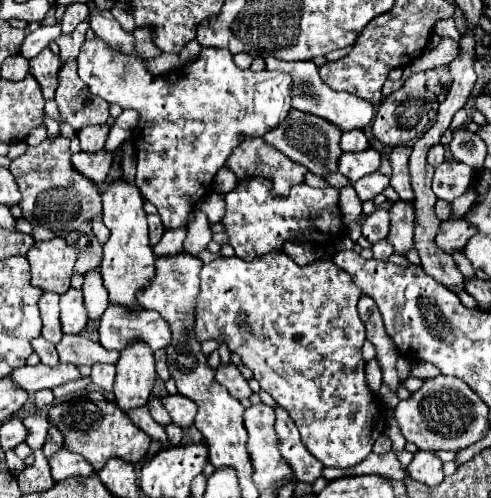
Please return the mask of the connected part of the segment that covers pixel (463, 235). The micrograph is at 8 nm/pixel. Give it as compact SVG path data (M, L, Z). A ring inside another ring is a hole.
M464 220L442 222L436 234L436 246L446 254L454 254L456 250L464 248L464 244L472 238L472 232L474 228L470 224L464 224Z

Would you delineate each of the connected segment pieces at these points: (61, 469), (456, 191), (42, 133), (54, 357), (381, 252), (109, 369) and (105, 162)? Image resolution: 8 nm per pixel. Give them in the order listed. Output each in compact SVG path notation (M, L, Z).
M62 448L56 456L52 456L50 462L50 470L52 470L52 478L56 482L64 482L66 478L76 478L76 480L86 480L92 478L96 472L94 468L80 456L80 454L72 454L66 448Z
M448 160L436 168L434 180L432 180L432 190L438 198L452 202L454 198L462 196L468 190L470 180L472 180L470 166L456 162L456 160Z
M40 126L32 130L26 138L29 146L37 146L47 139L47 130L44 126Z
M38 336L38 338L32 340L32 348L40 356L40 362L42 364L46 364L46 366L58 366L60 364L56 348L50 342L46 342L42 336Z
M380 240L376 246L372 246L372 252L374 252L374 260L386 262L392 256L392 246L386 240Z
M94 364L92 366L92 382L102 390L112 390L116 368L114 364Z
M102 148L100 152L78 152L72 156L72 166L78 168L84 176L90 180L96 180L96 184L102 184L112 168L114 152Z

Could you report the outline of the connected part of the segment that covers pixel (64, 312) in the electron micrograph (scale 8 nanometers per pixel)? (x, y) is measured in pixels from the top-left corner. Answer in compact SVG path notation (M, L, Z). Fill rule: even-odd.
M70 288L60 296L60 322L64 334L78 334L88 324L88 314L84 312L82 292Z

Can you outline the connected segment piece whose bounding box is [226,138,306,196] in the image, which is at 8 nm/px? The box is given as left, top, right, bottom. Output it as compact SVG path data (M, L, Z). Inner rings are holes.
M248 138L244 140L236 152L228 158L226 166L236 172L236 176L268 176L274 182L274 192L278 196L284 196L292 184L298 184L304 180L306 168L302 164L296 164L288 160L282 152L276 148L270 148L264 144L262 138Z

